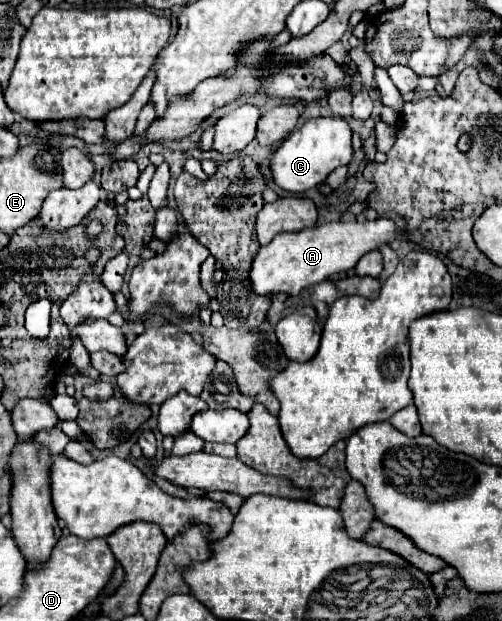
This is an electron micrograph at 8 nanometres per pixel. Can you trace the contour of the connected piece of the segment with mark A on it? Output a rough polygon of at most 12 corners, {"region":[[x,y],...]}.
{"region":[[328,222],[258,250],[260,296],[298,296],[390,242],[394,222]]}

